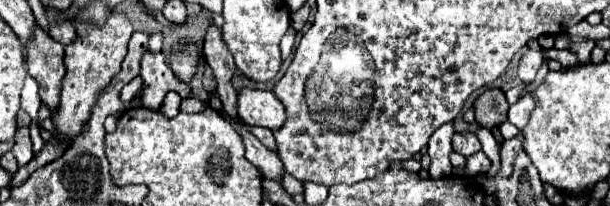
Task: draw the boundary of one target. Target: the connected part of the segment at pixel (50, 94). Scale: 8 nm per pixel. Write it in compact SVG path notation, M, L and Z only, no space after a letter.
M37 22L33 36L25 42L27 52L27 72L39 84L41 100L55 110L59 104L61 92L61 78L65 76L63 66L63 46L55 42Z

